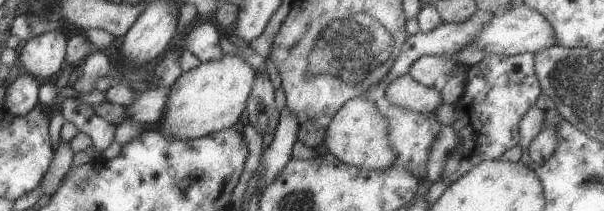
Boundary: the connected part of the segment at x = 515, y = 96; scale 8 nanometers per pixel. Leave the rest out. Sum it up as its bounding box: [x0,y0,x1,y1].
[438,53,541,182]

